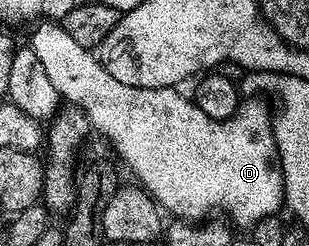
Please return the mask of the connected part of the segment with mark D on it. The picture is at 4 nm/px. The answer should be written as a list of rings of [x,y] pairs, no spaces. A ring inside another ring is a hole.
[[[42,20],[37,23],[38,26],[30,34],[30,42],[28,48],[32,52],[36,52],[36,57],[40,59],[40,65],[44,67],[48,80],[52,80],[52,84],[56,87],[59,99],[65,100],[67,103],[78,106],[87,116],[87,120],[95,131],[97,129],[112,145],[118,149],[120,157],[126,161],[131,172],[135,174],[137,185],[140,186],[167,215],[173,216],[178,220],[185,220],[197,223],[199,220],[209,219],[219,210],[235,227],[238,226],[254,226],[257,222],[262,222],[265,218],[270,218],[278,209],[284,206],[284,184],[282,183],[282,168],[278,165],[278,149],[274,140],[274,123],[272,121],[271,107],[266,107],[261,102],[263,99],[258,96],[250,96],[239,105],[238,111],[231,118],[225,118],[223,122],[220,120],[212,120],[212,116],[204,116],[204,112],[200,112],[200,108],[189,97],[186,98],[181,94],[181,89],[165,86],[164,88],[136,88],[135,86],[125,86],[120,84],[120,80],[116,80],[116,76],[112,76],[103,68],[101,62],[98,61],[94,50],[86,50],[80,44],[76,44],[76,40],[72,40],[72,36],[68,36],[68,32],[57,21]]]

